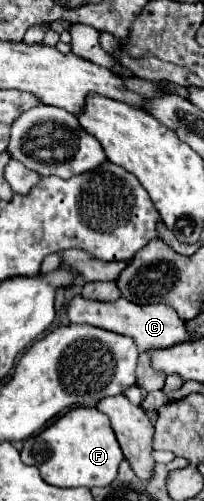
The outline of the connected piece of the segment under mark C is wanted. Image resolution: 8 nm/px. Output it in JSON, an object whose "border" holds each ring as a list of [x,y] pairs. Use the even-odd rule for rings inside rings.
{"border":[[[75,294],[71,302],[67,304],[67,316],[75,324],[89,324],[89,326],[97,326],[97,328],[105,328],[117,334],[131,336],[141,352],[145,352],[147,348],[167,348],[171,344],[179,344],[187,340],[185,322],[167,304],[139,306],[125,298],[119,298],[113,302],[101,302],[101,300],[87,300],[85,296]]]}

